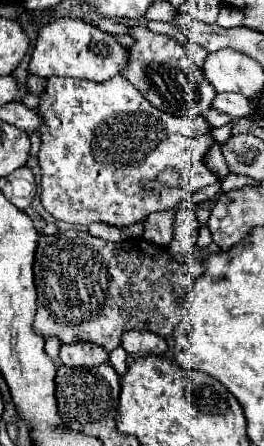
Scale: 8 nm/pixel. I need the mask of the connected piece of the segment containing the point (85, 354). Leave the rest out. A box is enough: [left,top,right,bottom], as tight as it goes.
[60,342,108,368]

